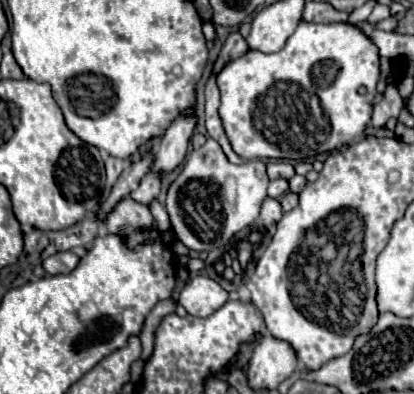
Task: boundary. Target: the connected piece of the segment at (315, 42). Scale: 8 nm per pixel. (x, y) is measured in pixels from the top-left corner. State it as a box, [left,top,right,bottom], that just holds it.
[218,22,380,160]

